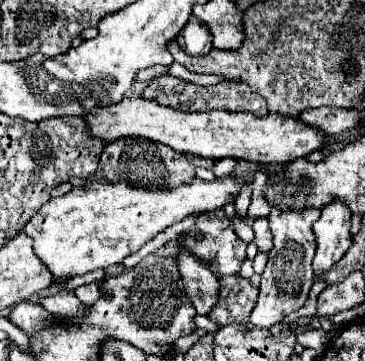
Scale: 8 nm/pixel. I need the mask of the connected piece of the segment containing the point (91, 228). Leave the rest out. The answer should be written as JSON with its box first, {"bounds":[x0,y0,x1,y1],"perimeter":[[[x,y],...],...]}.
{"bounds":[23,176,241,280],"perimeter":[[[233,176],[217,178],[213,182],[195,178],[191,184],[181,184],[179,188],[171,190],[139,190],[125,182],[111,184],[105,180],[97,180],[89,182],[83,188],[73,188],[69,194],[61,198],[51,198],[49,202],[45,202],[45,206],[41,206],[41,210],[25,224],[23,232],[33,238],[33,250],[39,256],[39,260],[47,266],[47,270],[53,274],[53,278],[69,280],[77,274],[85,274],[97,268],[107,268],[123,262],[123,258],[137,252],[147,240],[151,240],[155,234],[159,234],[173,222],[179,222],[193,212],[211,212],[223,208],[223,204],[229,202],[233,194],[239,194],[239,190],[241,184],[235,182]]]}

